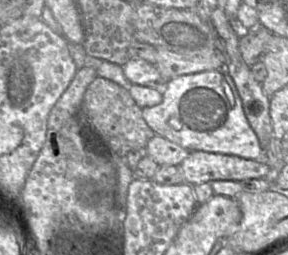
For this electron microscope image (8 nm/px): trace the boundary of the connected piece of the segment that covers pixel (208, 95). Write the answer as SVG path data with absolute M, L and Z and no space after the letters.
M226 68L181 75L170 80L162 89L162 94L163 100L160 104L142 108L143 119L156 135L188 151L235 155L267 164L265 150L260 147L258 138L246 119L241 98Z

